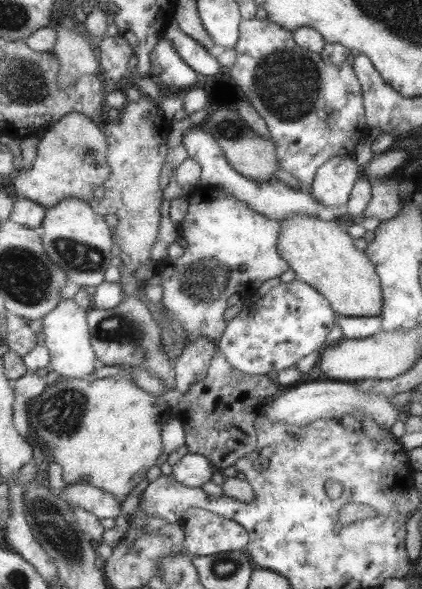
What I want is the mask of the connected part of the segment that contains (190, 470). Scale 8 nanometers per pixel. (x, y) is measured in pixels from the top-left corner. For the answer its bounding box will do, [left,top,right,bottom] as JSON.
[170,452,217,488]

